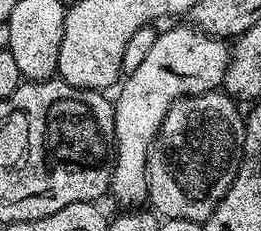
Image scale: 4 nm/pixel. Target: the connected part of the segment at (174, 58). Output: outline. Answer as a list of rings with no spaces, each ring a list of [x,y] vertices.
[[[183,23],[183,25],[176,26],[175,29],[168,30],[167,33],[159,32],[156,43],[152,43],[152,47],[148,50],[148,55],[141,61],[140,67],[136,67],[136,71],[132,71],[121,82],[120,88],[117,90],[117,92],[119,91],[118,97],[116,96],[114,101],[114,168],[110,171],[108,193],[111,198],[114,196],[122,207],[142,207],[147,204],[148,151],[160,129],[160,123],[164,121],[164,115],[168,115],[170,108],[181,97],[195,97],[201,93],[217,90],[226,74],[226,68],[230,62],[230,51],[231,46],[223,38],[210,37],[201,29]]]

